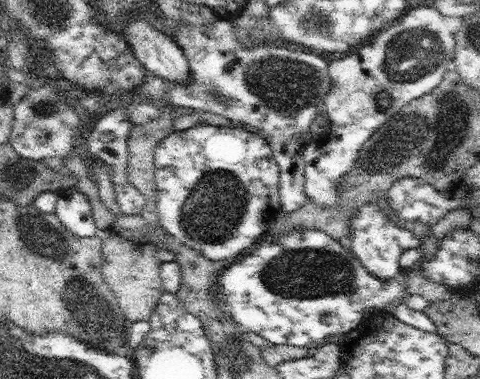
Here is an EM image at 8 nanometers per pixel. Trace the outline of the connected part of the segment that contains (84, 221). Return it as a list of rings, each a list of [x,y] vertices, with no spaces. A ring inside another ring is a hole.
[[[73,187],[63,188],[56,204],[59,221],[77,237],[93,237],[99,233],[92,218],[92,208],[87,196]]]

